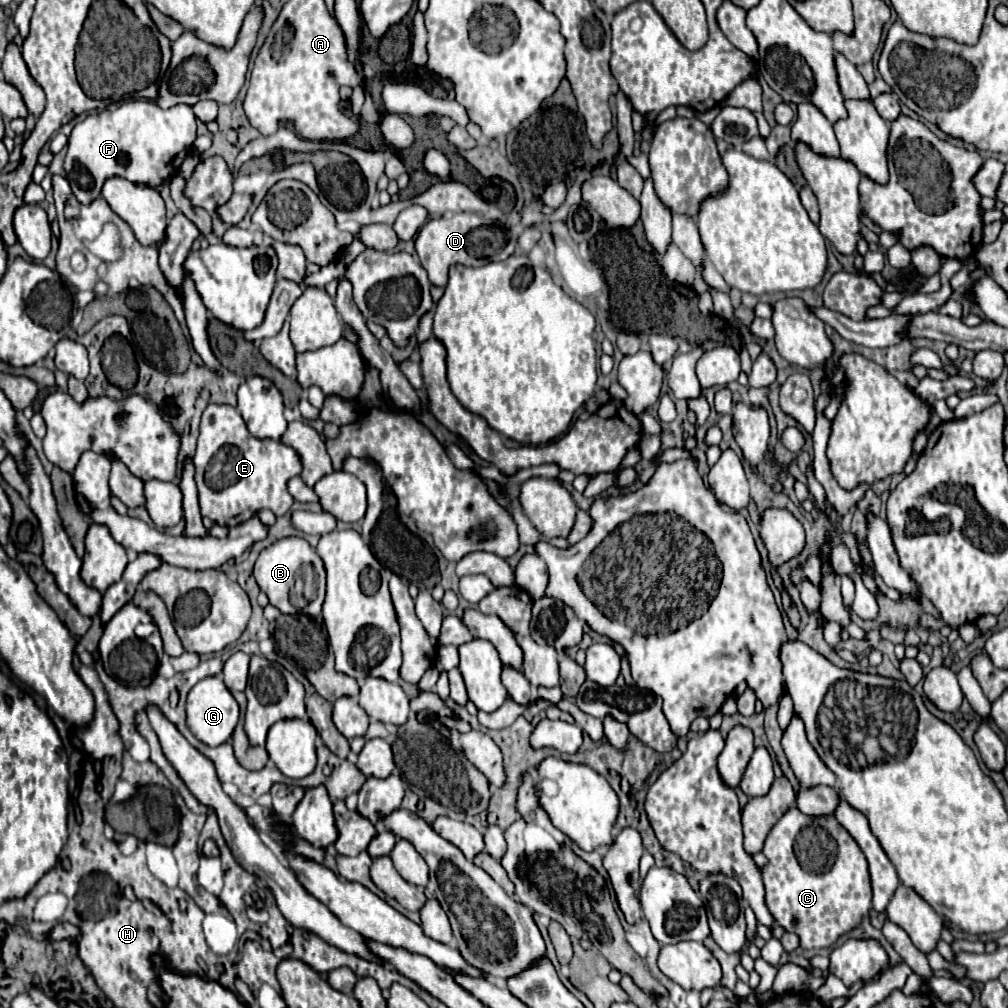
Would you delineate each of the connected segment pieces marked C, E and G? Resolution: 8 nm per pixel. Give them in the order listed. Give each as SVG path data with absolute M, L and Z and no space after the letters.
M796 806L788 808L784 816L770 828L764 848L768 864L760 870L764 882L764 900L774 918L776 926L782 926L786 932L794 932L800 938L800 948L828 948L840 936L856 930L862 918L872 908L872 886L868 874L868 860L856 840L848 830L832 816L804 816Z
M210 404L204 410L202 424L200 424L200 436L198 436L198 448L192 460L196 466L196 484L200 492L202 516L208 516L212 522L220 526L232 528L236 524L242 524L244 520L248 520L262 508L270 508L276 516L282 516L290 510L294 502L292 496L288 496L286 482L292 476L300 474L300 458L296 456L296 452L292 452L292 448L280 444L278 440L256 440L248 432L240 412L232 406Z
M208 676L200 680L190 692L186 700L186 722L190 732L208 746L220 746L232 736L232 730L238 722L238 702L230 694L230 690L224 686L224 682L218 676Z

